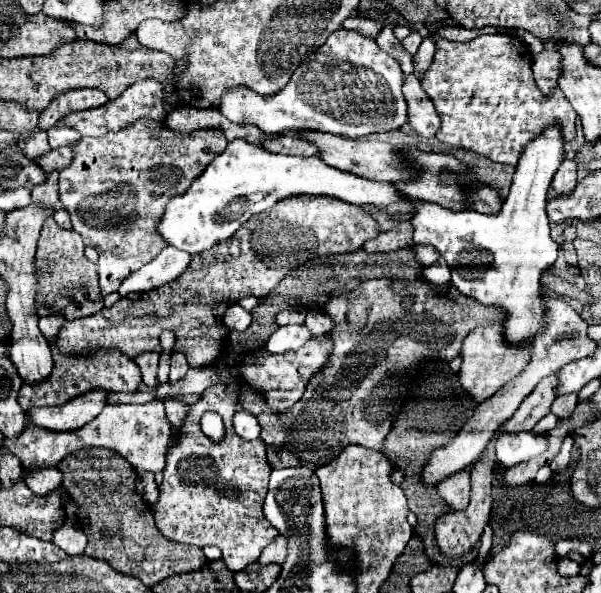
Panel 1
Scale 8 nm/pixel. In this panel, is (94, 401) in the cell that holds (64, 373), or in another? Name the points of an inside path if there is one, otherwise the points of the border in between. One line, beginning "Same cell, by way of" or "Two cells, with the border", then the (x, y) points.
Two cells, with the border (25, 411), (32, 410), (33, 408), (63, 405), (71, 400), (71, 398), (93, 391), (95, 388), (103, 388), (104, 391), (110, 393)

